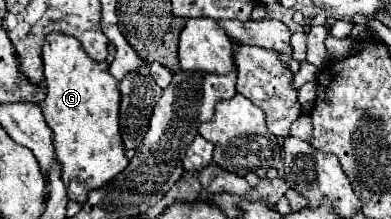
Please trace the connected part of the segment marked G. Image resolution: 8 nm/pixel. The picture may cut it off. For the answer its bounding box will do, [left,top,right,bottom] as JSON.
[43,32,129,202]

